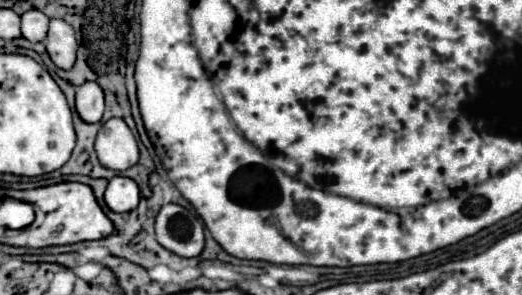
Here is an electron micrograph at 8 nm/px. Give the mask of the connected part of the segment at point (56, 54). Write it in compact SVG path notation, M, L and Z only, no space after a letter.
M51 20L49 34L43 40L53 64L61 70L69 70L75 64L75 52L77 52L77 40L73 28L63 20Z

